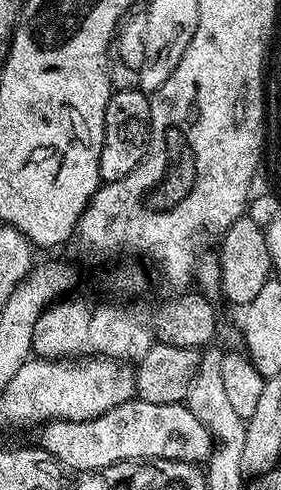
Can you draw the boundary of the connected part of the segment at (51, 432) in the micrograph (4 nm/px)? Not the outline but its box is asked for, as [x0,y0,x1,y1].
[42,400,213,470]

